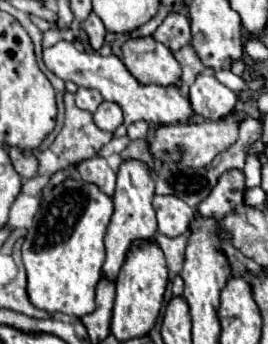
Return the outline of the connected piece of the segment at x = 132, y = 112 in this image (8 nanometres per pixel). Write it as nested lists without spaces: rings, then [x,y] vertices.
[[[58,41],[56,45],[44,49],[44,65],[56,73],[60,79],[64,81],[74,81],[78,87],[90,87],[90,89],[98,89],[100,95],[106,101],[112,101],[116,105],[120,105],[122,113],[124,113],[124,125],[130,125],[134,121],[150,121],[150,123],[180,123],[180,121],[188,121],[194,113],[190,107],[190,101],[186,97],[180,95],[178,87],[168,85],[140,85],[136,81],[136,77],[132,77],[132,73],[126,69],[126,65],[116,57],[102,57],[102,55],[90,55],[84,51],[78,51],[72,43],[68,41]]]

